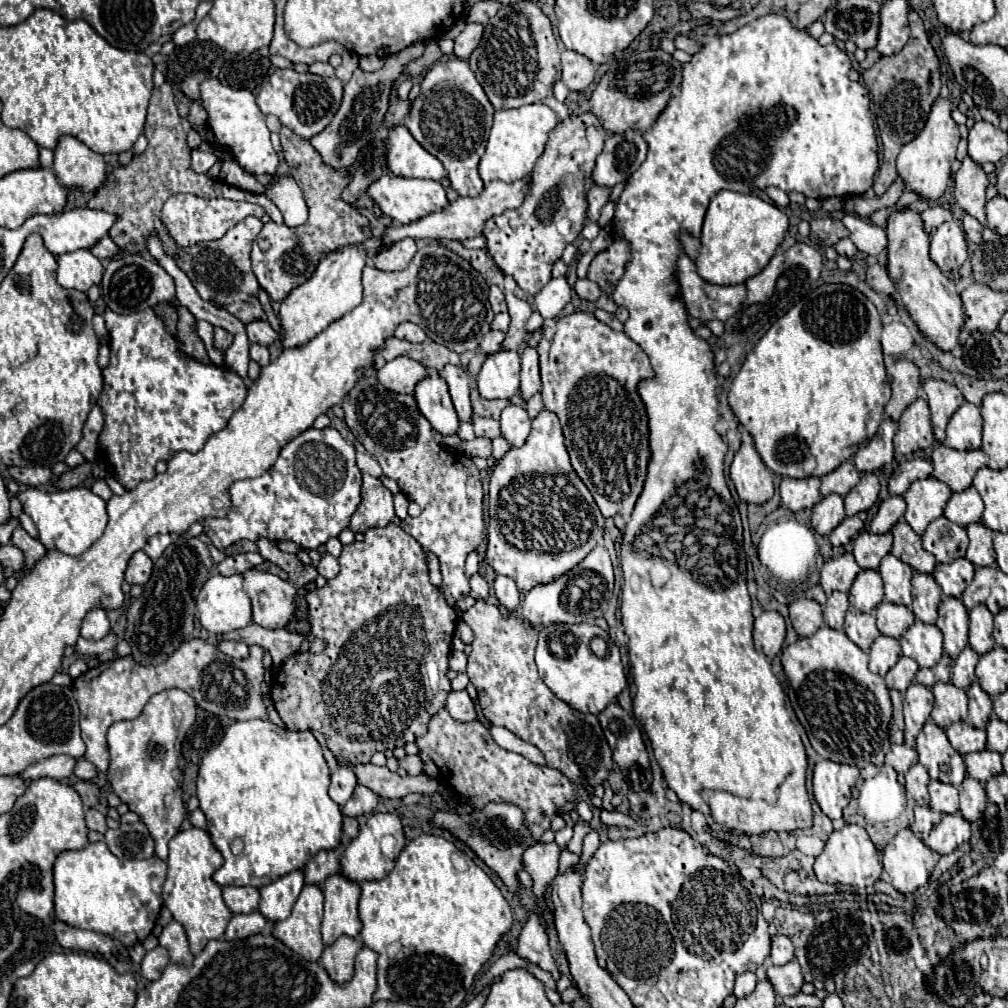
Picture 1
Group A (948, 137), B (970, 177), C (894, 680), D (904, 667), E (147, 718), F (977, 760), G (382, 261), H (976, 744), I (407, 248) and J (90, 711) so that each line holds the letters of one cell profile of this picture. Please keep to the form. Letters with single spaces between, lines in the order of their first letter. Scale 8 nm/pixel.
A
B
C D
E
F
G I
H
J

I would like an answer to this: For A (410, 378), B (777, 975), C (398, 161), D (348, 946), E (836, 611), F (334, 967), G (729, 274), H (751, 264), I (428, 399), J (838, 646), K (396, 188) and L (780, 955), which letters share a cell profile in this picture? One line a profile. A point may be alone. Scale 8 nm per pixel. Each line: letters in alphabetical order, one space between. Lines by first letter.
A
B
C
D F
E
G H
I
J
K
L

